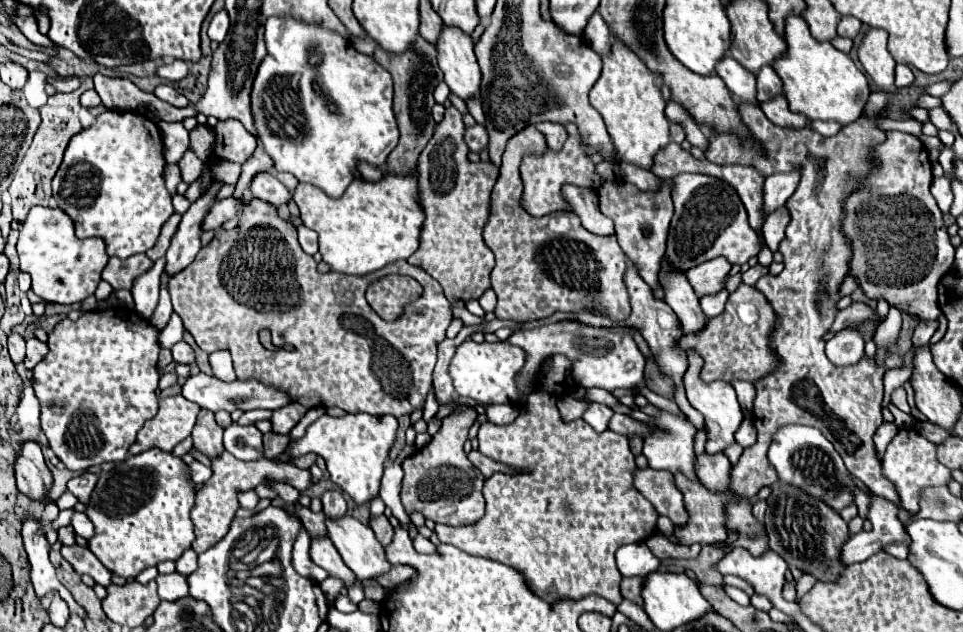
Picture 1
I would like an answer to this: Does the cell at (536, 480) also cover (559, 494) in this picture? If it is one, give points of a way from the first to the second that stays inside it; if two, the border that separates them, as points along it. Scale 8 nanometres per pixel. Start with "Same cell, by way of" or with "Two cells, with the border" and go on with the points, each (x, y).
Same cell, by way of (546, 489)

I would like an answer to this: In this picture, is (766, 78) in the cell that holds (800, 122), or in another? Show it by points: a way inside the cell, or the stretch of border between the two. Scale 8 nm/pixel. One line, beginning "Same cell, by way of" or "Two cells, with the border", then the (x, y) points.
Two cells, with the border (759, 105), (763, 104), (765, 101), (772, 100), (772, 98), (776, 97), (777, 95), (783, 94)

